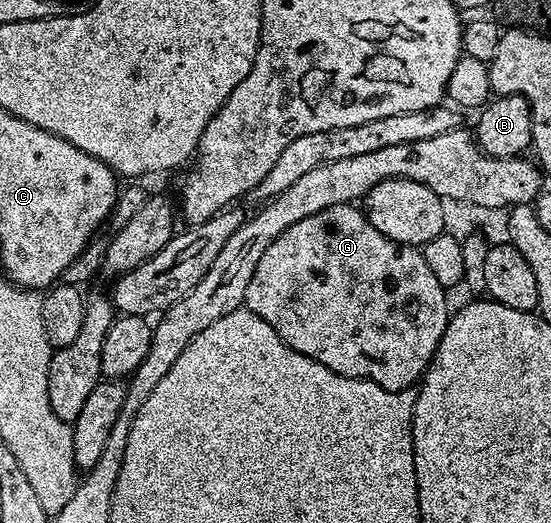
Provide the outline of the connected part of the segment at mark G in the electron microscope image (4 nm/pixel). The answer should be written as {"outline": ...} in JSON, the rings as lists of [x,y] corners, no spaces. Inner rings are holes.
{"outline":[[[339,204],[294,222],[258,258],[243,307],[270,322],[294,350],[343,376],[369,380],[391,392],[412,388],[423,377],[448,325],[449,293],[434,278],[419,247],[399,244],[374,230],[359,207]]]}

